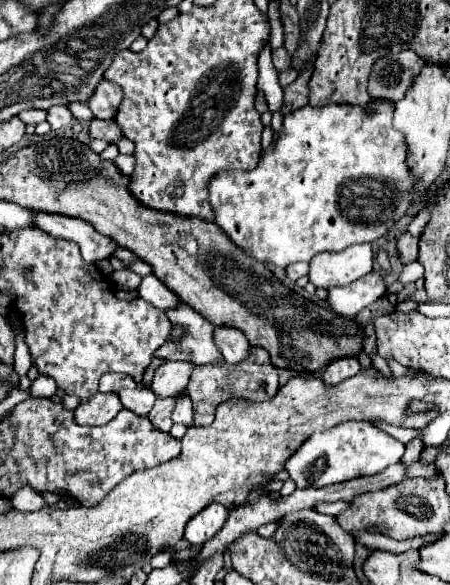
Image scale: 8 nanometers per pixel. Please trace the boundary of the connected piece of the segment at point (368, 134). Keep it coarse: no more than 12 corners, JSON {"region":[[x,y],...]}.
{"region":[[305,105],[215,223],[287,267],[371,243],[413,179],[395,105]]}

